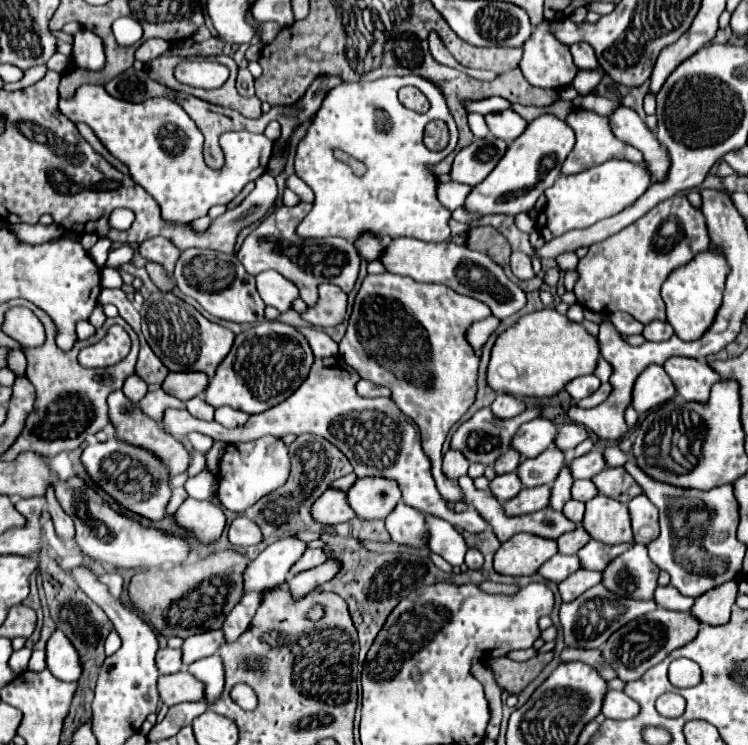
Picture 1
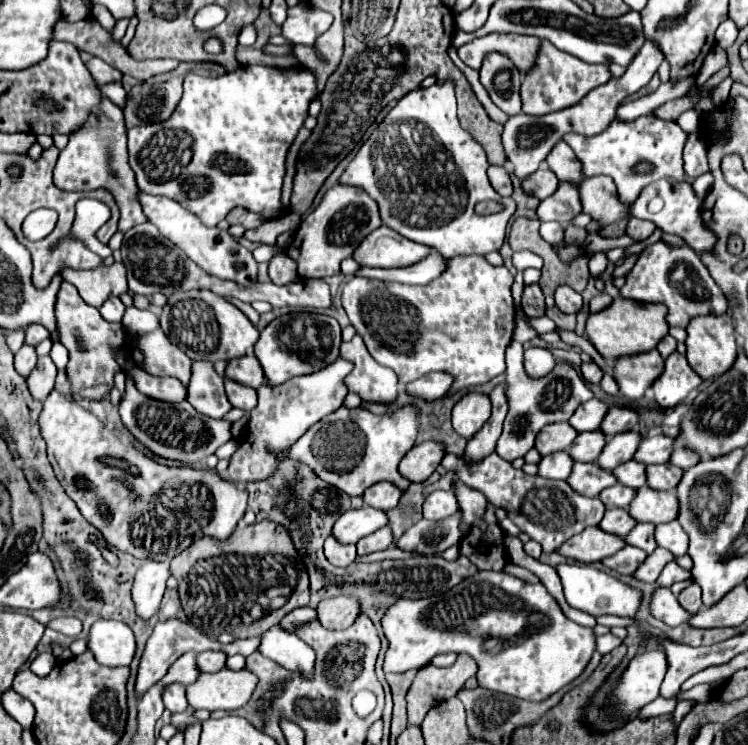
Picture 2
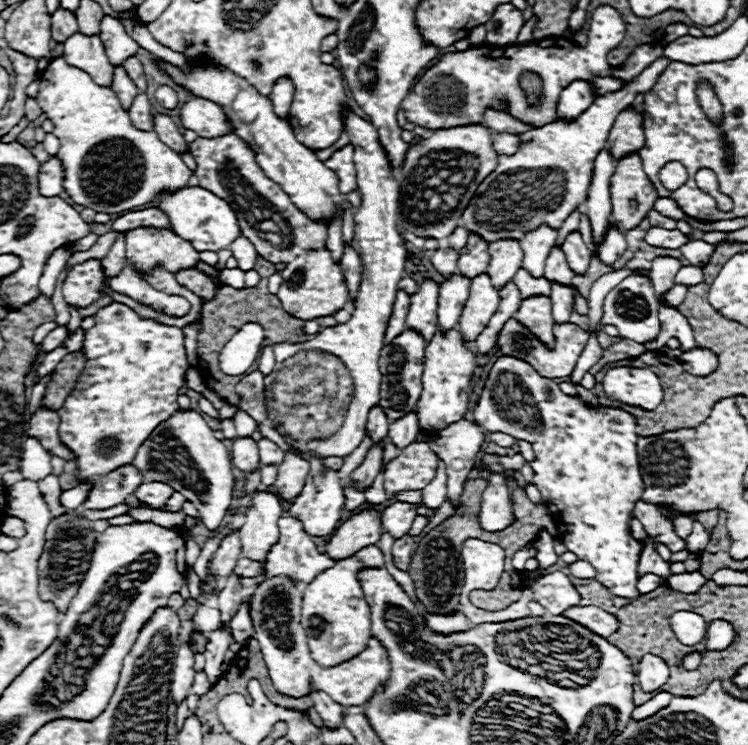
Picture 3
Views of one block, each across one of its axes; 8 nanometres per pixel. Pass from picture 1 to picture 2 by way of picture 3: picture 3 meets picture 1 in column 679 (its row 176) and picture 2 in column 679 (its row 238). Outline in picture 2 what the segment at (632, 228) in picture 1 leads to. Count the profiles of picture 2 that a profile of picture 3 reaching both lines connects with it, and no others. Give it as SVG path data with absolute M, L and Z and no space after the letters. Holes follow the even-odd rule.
M662 240L642 250L632 272L626 276L626 284L620 294L624 298L668 306L668 324L682 328L686 328L696 316L724 314L728 310L728 300L712 282L712 276L708 274L708 268L702 266L698 254L690 246L670 248Z

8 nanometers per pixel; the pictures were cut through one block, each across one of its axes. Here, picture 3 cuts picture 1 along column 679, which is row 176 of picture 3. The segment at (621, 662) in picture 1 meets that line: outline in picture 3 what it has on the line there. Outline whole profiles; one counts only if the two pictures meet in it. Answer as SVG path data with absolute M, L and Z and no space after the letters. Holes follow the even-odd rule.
M638 152L626 154L618 160L616 172L610 182L612 218L624 230L638 226L654 208L658 192L642 168Z

